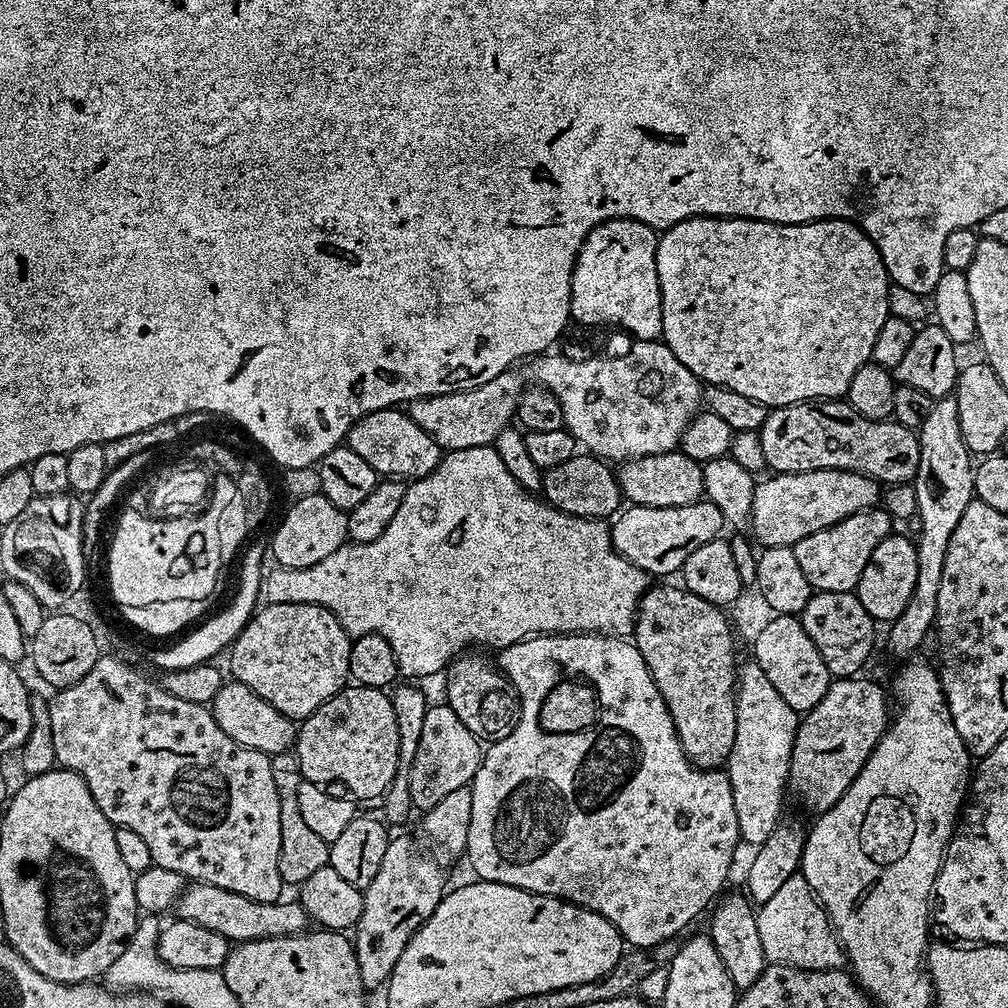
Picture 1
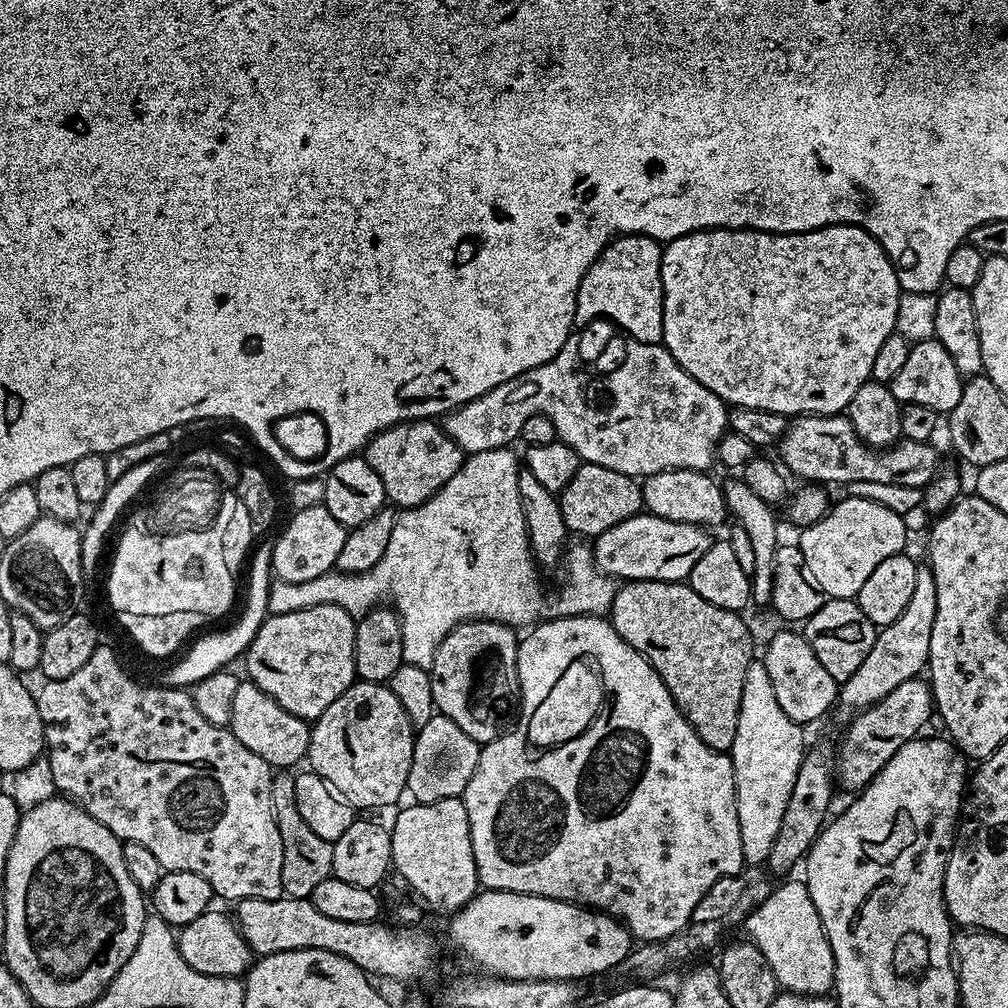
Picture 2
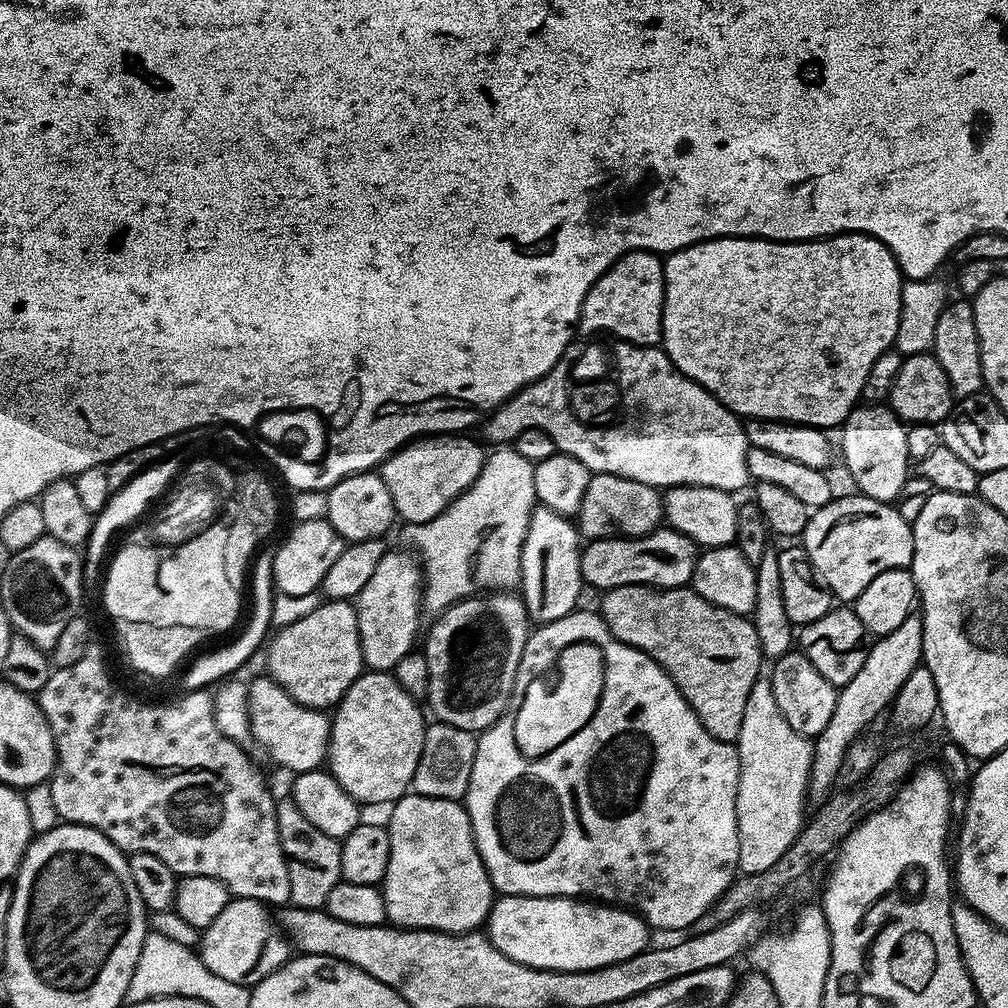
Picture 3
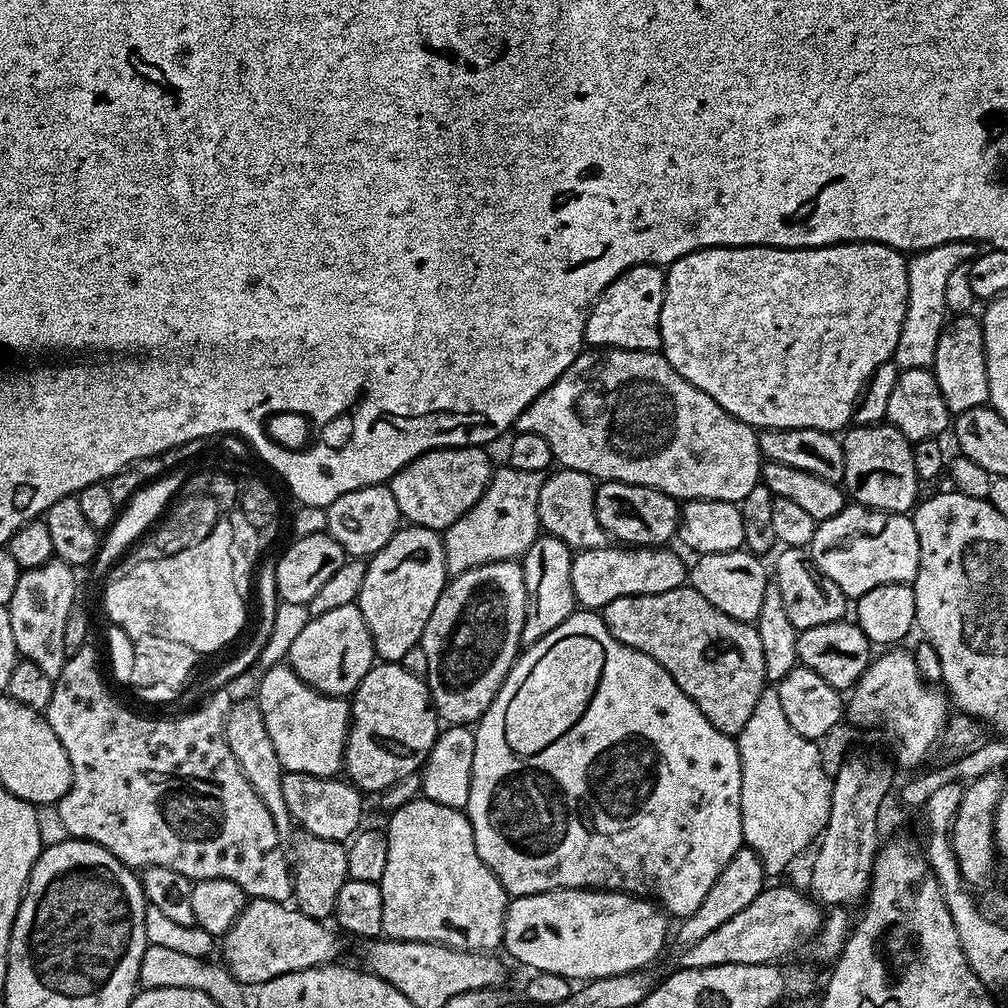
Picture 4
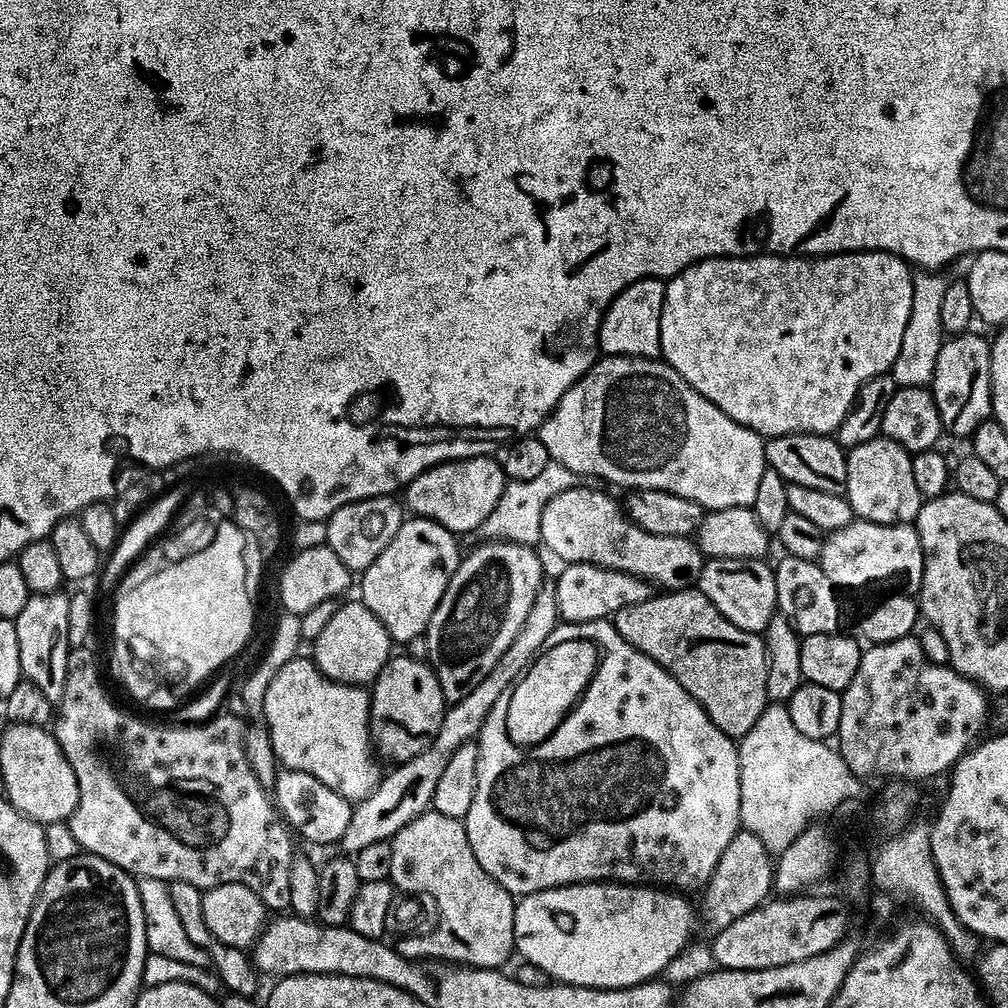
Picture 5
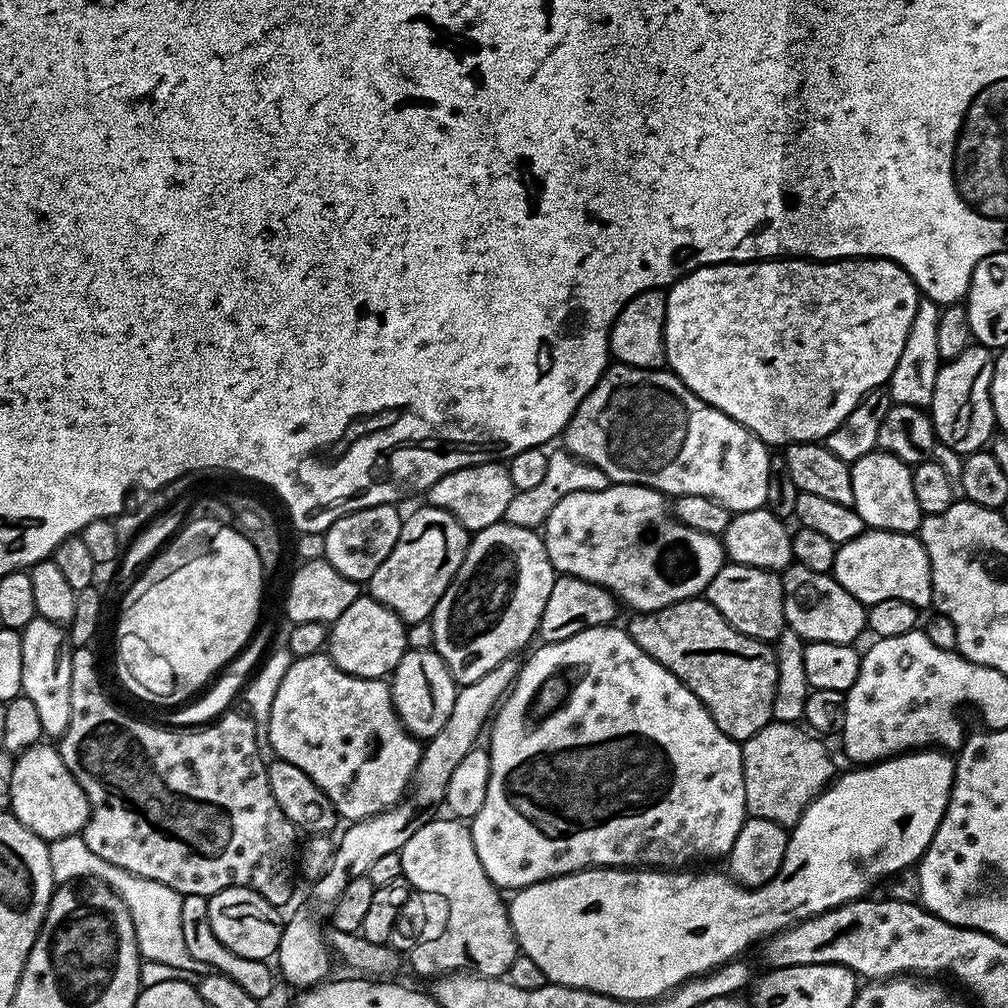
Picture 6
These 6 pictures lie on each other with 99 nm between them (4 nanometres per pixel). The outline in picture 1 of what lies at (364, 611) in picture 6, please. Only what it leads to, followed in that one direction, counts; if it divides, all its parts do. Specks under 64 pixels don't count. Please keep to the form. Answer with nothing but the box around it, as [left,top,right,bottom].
[227,604,351,722]

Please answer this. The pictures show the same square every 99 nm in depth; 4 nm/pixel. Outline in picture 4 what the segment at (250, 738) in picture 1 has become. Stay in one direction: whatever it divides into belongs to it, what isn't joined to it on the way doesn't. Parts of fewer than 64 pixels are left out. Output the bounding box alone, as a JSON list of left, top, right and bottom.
[254,662,350,777]

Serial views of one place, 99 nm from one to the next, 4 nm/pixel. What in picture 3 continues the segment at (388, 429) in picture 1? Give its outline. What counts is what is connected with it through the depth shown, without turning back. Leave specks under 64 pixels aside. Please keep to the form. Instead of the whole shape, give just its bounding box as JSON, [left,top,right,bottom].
[378,434,486,526]

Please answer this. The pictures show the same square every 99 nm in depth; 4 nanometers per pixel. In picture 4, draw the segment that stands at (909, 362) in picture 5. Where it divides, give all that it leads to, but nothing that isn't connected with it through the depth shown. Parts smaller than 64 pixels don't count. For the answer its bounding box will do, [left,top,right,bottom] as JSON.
[892,240,978,369]

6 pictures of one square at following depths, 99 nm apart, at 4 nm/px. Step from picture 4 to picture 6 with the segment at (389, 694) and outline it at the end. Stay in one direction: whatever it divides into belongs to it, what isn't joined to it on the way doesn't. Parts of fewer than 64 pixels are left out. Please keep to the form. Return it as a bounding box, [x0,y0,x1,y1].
[390,649,458,742]

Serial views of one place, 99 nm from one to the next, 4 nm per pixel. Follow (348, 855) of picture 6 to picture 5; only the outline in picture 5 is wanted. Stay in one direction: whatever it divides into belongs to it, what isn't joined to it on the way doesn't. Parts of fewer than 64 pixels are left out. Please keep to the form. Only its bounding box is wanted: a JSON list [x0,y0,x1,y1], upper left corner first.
[338,587,561,854]

